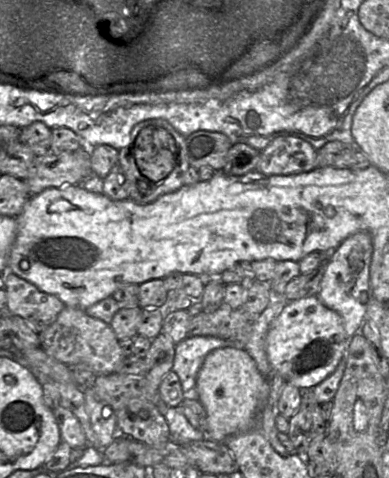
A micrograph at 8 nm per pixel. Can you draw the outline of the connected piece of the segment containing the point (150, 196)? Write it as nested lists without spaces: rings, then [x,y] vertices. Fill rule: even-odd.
[[[179,142],[181,159],[180,165],[173,168],[172,173],[164,180],[152,182],[139,171],[134,155],[133,146],[130,143],[127,147],[118,150],[118,165],[125,174],[125,189],[128,193],[128,199],[137,204],[149,204],[160,196],[173,193],[184,186],[183,177],[185,172],[190,168],[186,143]]]

